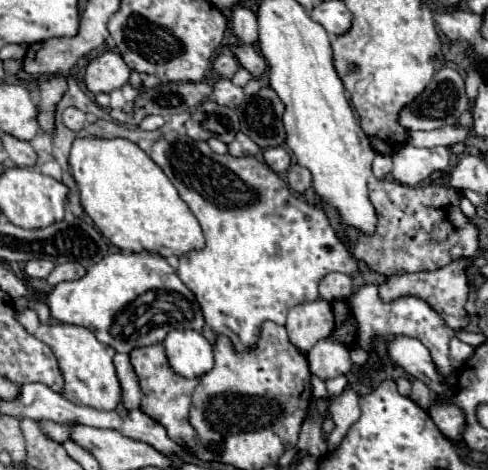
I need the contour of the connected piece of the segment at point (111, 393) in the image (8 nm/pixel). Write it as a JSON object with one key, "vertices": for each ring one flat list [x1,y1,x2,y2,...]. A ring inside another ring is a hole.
{"vertices":[[31,309,17,311,17,319,33,337,47,343,53,349,65,379,65,387,61,391,65,399,69,399,75,405,89,405,105,411,111,411,121,403,121,385,113,367,113,347,99,343,95,335,85,327,65,323,41,323,37,321,37,313]]}

